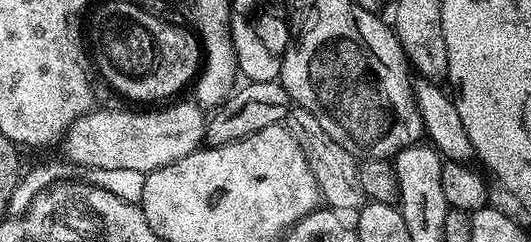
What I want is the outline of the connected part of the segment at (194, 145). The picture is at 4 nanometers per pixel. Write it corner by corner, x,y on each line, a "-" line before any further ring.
189,101
168,105
161,113
123,113
120,109
93,108
71,127
62,146
74,164
84,165
87,170
123,167
147,175
153,169
161,169
195,153
205,144
205,110

